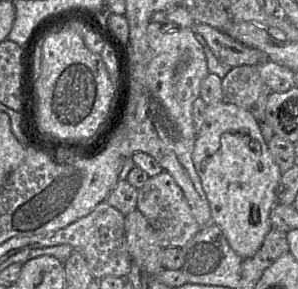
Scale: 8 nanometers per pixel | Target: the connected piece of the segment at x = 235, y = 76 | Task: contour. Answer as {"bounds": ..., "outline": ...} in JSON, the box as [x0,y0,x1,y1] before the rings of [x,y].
{"bounds":[222,65,274,143],"outline":[[[243,65],[232,68],[222,79],[223,100],[249,111],[256,119],[264,140],[268,143],[274,135],[266,123],[265,110],[271,91],[259,75],[257,66]]]}

